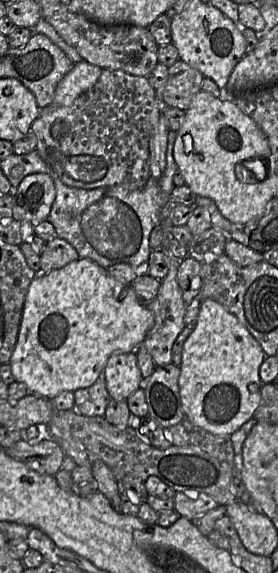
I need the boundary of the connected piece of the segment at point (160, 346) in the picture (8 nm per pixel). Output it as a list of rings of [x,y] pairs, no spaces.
[[[169,248],[162,249],[166,256],[166,263],[168,266],[168,273],[164,279],[161,280],[160,289],[157,297],[149,304],[148,307],[154,315],[154,325],[147,333],[143,345],[147,352],[151,355],[154,363],[157,366],[165,366],[172,363],[172,348],[173,344],[186,326],[184,322],[184,315],[187,304],[182,298],[181,289],[177,282],[177,272],[180,264],[184,259],[178,258],[172,254]]]

